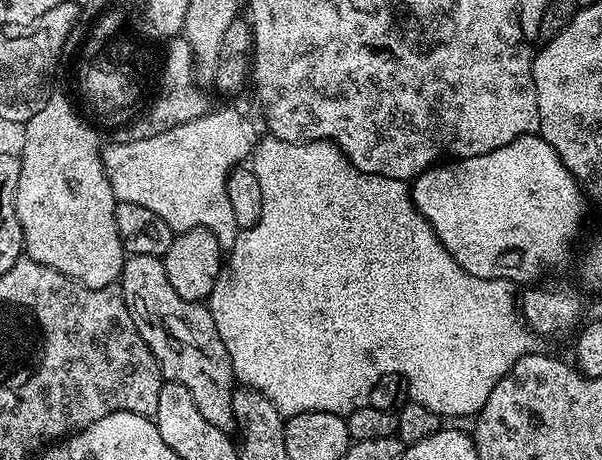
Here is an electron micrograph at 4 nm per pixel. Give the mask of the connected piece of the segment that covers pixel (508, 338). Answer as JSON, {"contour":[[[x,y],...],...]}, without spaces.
{"contour":[[[268,135],[267,140],[260,139],[256,143],[253,153],[253,170],[257,174],[257,182],[261,182],[261,218],[251,227],[244,228],[239,233],[239,237],[235,240],[235,245],[229,250],[231,256],[231,284],[220,282],[216,285],[209,297],[209,307],[211,309],[211,317],[217,326],[217,334],[221,334],[221,342],[225,342],[225,350],[229,350],[229,358],[231,365],[235,371],[236,381],[239,381],[246,387],[253,388],[265,394],[265,398],[269,398],[269,402],[273,402],[273,406],[277,406],[277,410],[284,416],[296,416],[302,412],[332,412],[338,416],[347,417],[353,410],[357,410],[361,406],[365,406],[371,402],[371,391],[373,386],[382,376],[401,376],[407,382],[408,397],[414,403],[425,406],[429,410],[436,412],[441,418],[447,416],[468,416],[474,417],[485,406],[485,402],[489,398],[489,394],[493,394],[493,386],[497,386],[497,382],[501,382],[501,378],[505,378],[505,374],[511,372],[511,367],[520,360],[522,356],[527,355],[536,347],[536,333],[527,327],[527,321],[521,315],[520,305],[517,303],[517,292],[510,280],[490,280],[489,278],[473,278],[473,274],[469,274],[469,270],[465,270],[461,266],[457,266],[457,262],[453,258],[453,254],[449,254],[449,250],[445,250],[445,246],[437,238],[437,234],[433,230],[433,226],[429,226],[429,222],[417,210],[417,206],[411,197],[411,190],[406,180],[398,180],[397,178],[385,178],[384,176],[366,176],[364,172],[357,171],[347,159],[347,155],[341,151],[336,144],[330,140],[307,140],[303,144],[294,144],[293,142],[285,142],[281,138]]]}

